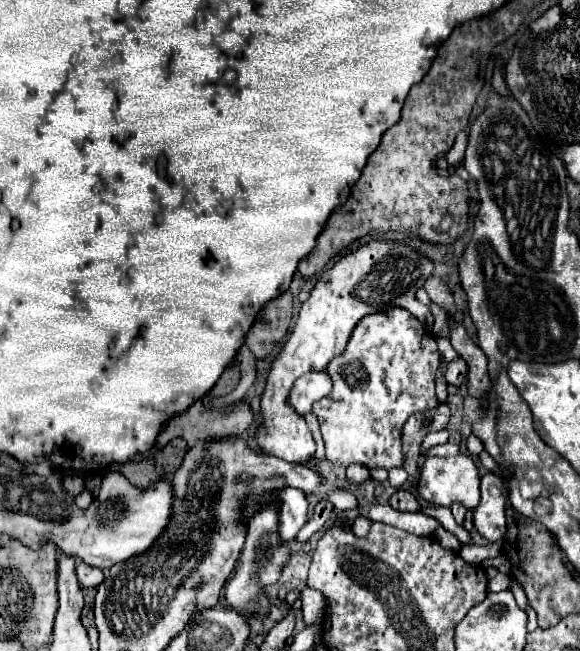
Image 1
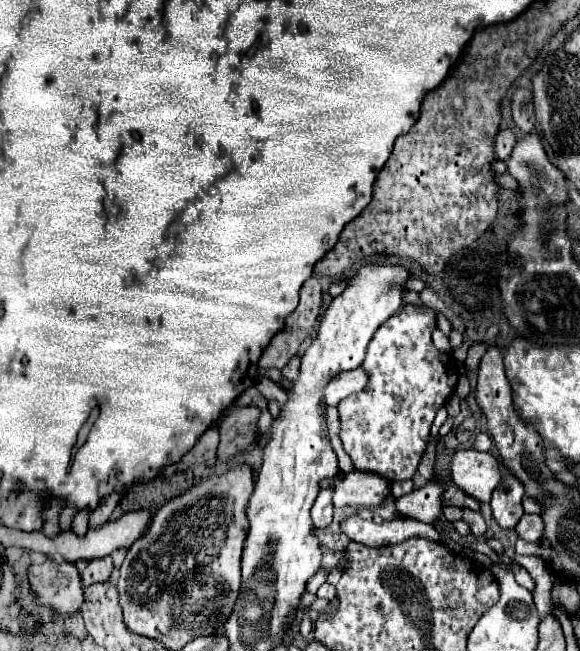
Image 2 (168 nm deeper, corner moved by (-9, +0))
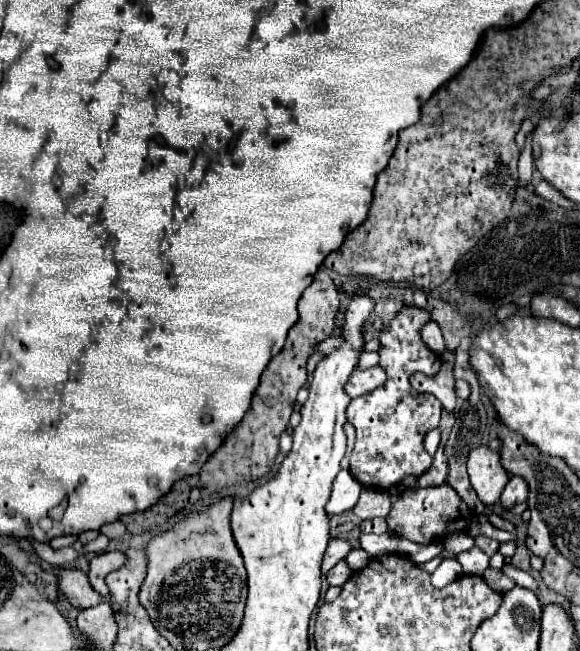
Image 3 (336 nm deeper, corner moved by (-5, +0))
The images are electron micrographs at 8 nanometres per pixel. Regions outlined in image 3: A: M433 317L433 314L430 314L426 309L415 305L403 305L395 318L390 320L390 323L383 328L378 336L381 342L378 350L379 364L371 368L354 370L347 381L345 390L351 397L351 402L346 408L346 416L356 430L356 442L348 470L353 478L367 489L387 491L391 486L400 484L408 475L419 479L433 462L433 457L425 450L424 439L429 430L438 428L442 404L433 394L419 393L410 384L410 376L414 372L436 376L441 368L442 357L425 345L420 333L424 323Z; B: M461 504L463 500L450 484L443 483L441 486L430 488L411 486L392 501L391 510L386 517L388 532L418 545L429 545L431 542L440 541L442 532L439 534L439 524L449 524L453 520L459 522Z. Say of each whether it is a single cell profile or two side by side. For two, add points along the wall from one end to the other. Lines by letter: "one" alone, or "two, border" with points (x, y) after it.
A: two, border (378, 365), (384, 369), (386, 374), (384, 382), (375, 389), (351, 399)
B: one

